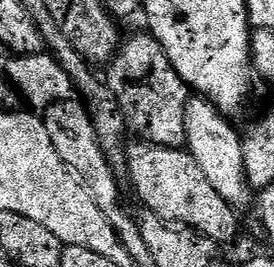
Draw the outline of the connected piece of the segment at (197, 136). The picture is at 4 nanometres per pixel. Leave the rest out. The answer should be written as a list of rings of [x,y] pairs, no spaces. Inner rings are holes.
[[[203,98],[189,99],[186,106],[186,151],[198,162],[202,174],[222,198],[237,210],[251,205],[254,200],[253,189],[249,187],[248,175],[244,169],[244,145],[241,133],[232,129],[233,121],[209,100]]]

